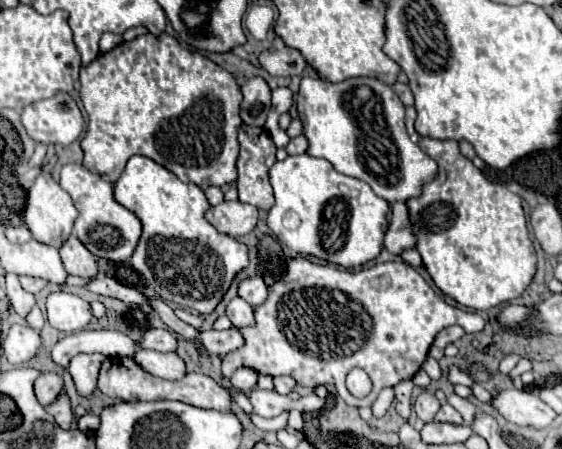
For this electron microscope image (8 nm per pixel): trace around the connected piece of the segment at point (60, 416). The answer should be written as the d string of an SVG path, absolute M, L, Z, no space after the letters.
M60 394L58 400L46 408L46 412L54 416L54 420L58 422L58 426L60 426L62 430L70 430L70 428L72 428L74 414L72 414L72 410L70 410L70 400L68 400L66 394Z

